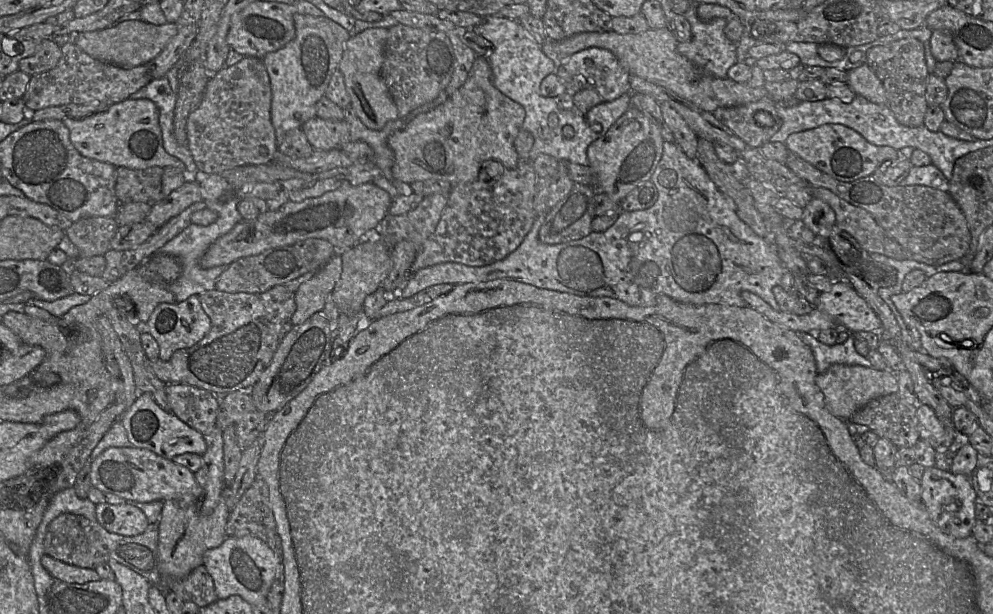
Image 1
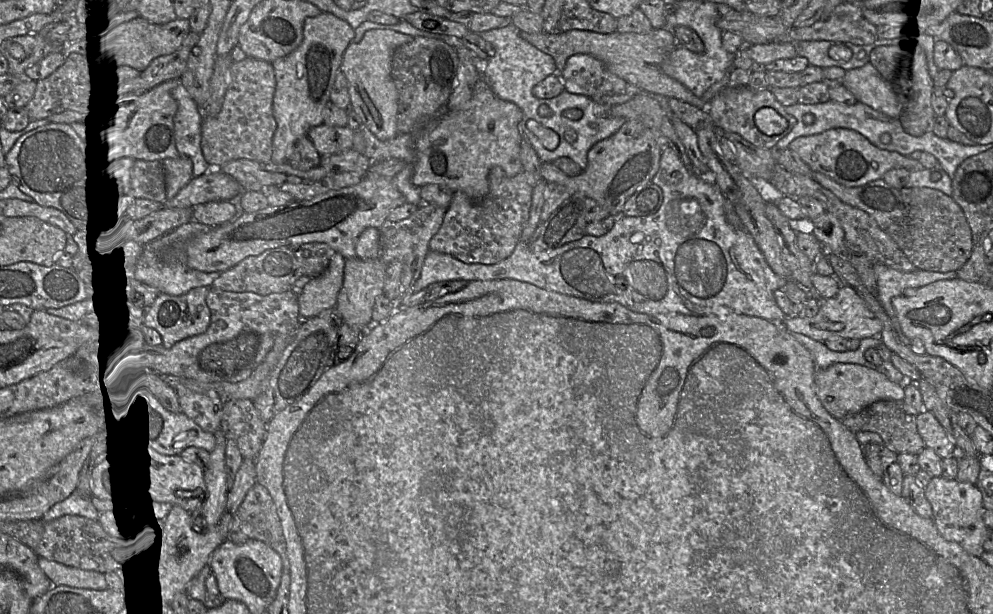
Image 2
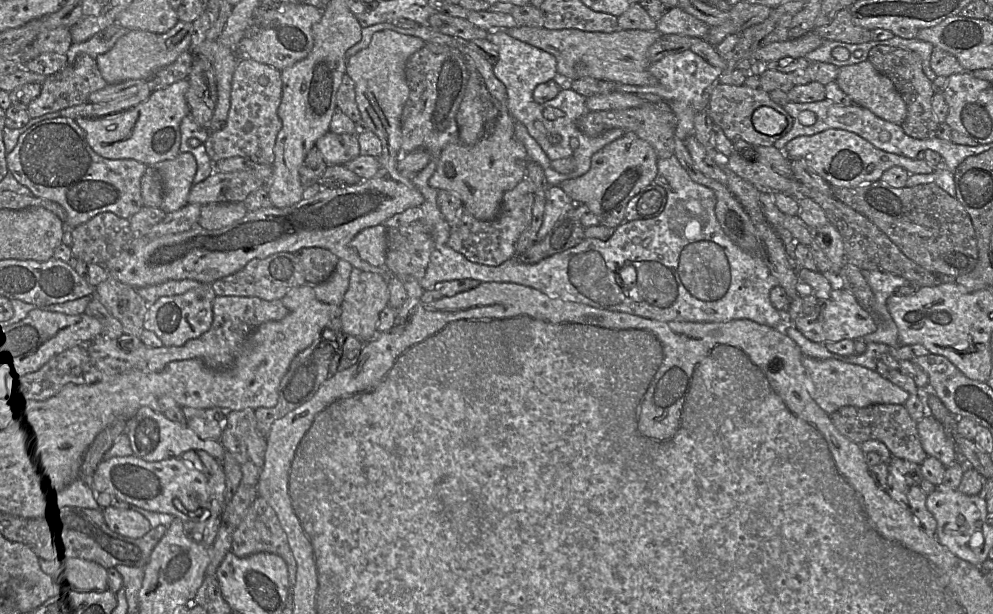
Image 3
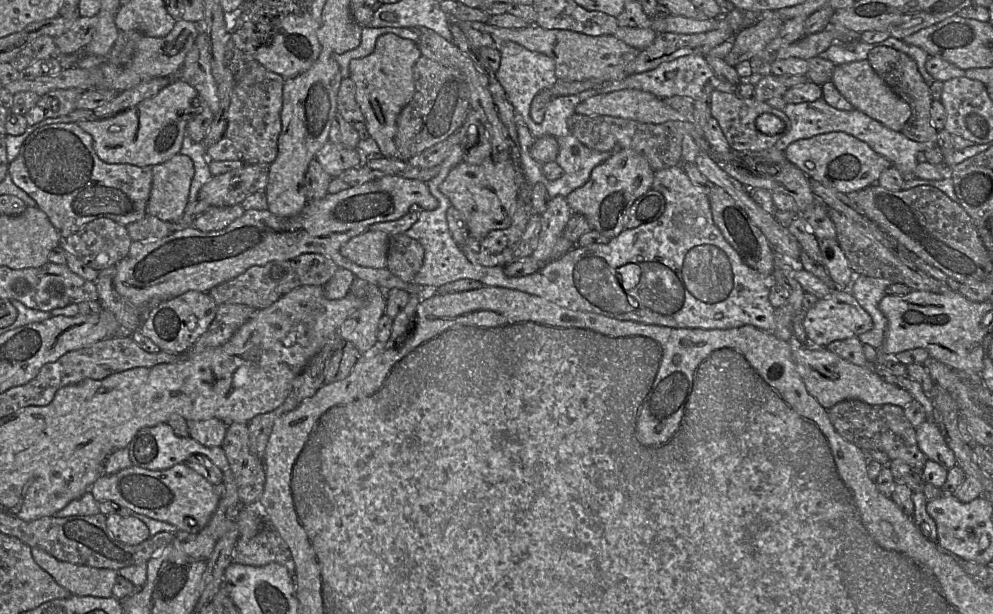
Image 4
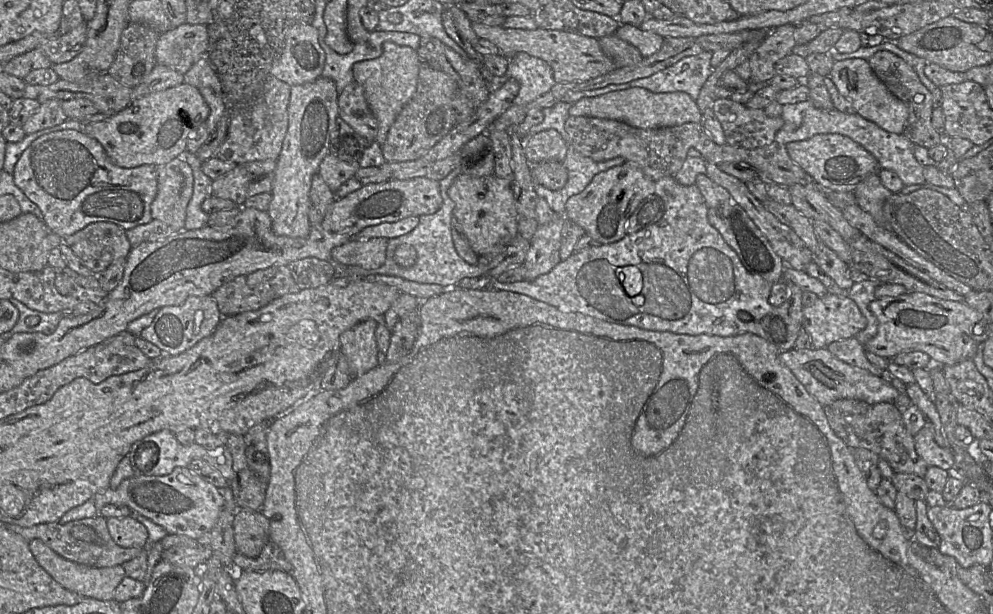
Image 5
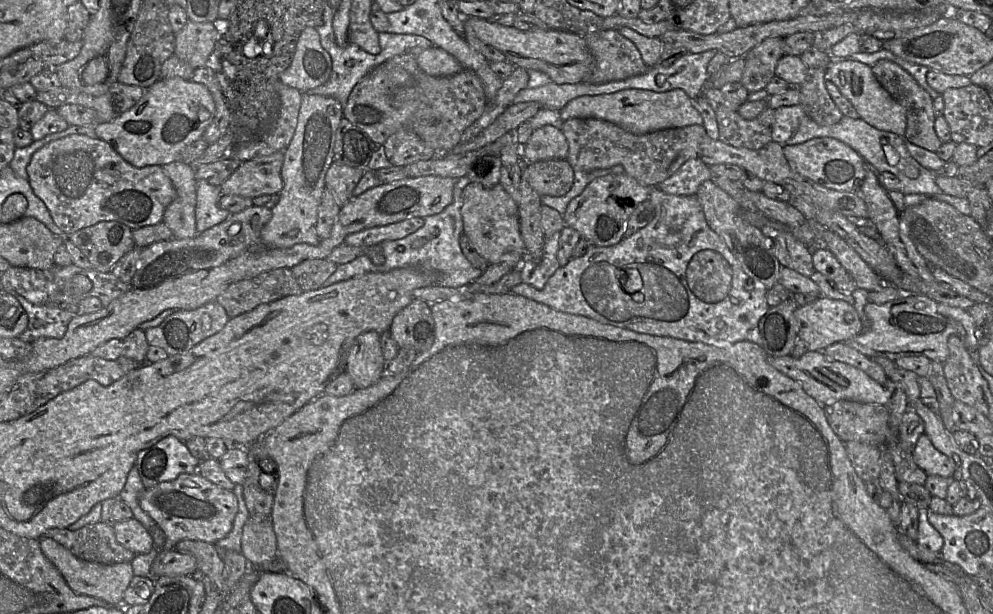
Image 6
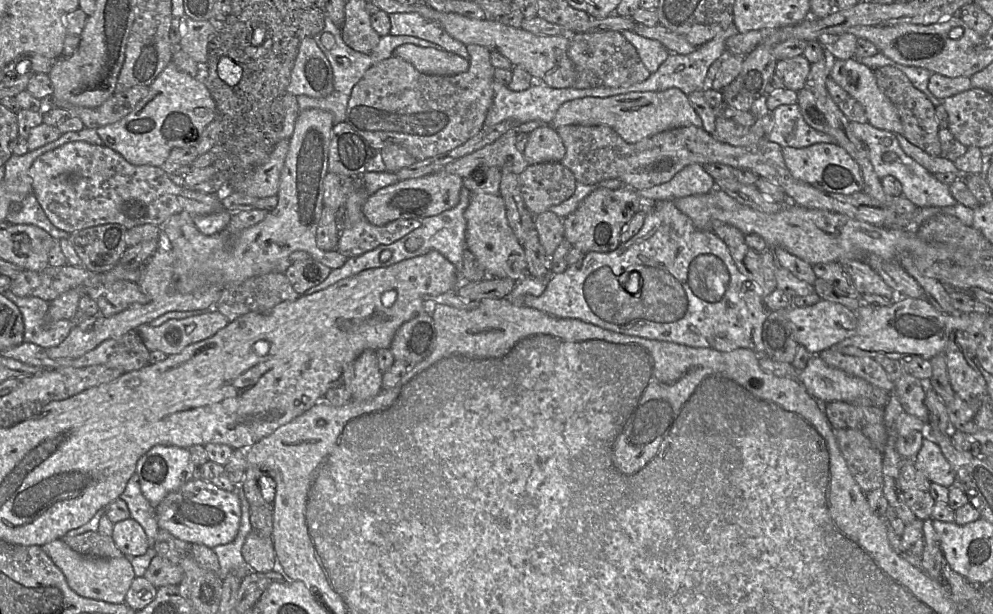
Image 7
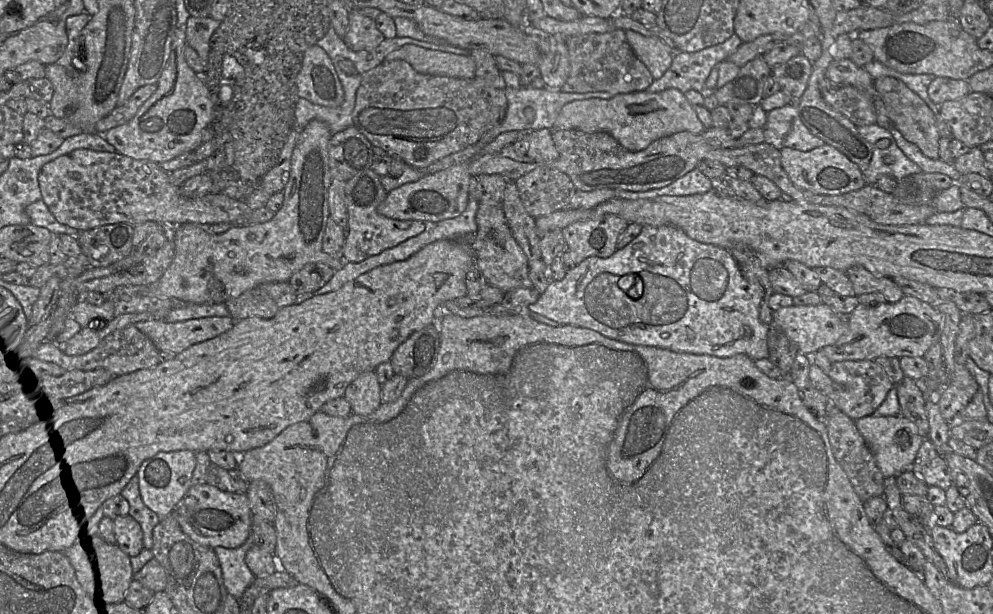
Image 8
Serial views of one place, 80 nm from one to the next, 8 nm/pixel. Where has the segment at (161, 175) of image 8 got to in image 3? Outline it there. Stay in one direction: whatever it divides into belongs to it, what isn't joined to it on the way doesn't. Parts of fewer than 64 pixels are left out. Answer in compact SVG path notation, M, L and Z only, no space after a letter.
M59 117L31 127L19 137L15 148L8 154L6 153L6 162L9 172L16 179L16 181L27 187L35 197L57 203L63 207L67 214L65 230L72 230L75 227L86 223L96 215L105 212L113 213L124 219L129 219L143 207L141 196L141 178L148 166L132 159L109 160L99 156L91 149L87 143L85 132L78 126L74 119Z

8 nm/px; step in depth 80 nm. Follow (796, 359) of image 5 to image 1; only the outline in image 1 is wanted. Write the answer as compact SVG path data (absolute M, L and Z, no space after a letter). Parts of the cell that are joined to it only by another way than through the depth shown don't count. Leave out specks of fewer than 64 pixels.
M833 364L825 372L818 374L816 384L824 395L828 411L845 421L870 401L898 392L898 380L894 373L842 364Z

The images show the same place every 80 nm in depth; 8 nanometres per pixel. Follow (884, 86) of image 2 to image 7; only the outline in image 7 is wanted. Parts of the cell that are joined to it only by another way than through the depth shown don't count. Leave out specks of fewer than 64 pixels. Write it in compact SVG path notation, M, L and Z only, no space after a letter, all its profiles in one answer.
M854 58L836 59L829 77L864 107L869 124L903 134L898 110L879 89L873 70Z

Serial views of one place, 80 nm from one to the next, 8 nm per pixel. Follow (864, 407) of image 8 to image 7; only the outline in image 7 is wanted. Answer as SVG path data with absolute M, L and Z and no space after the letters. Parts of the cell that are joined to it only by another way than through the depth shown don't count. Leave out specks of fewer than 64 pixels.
M831 348L817 354L827 365L840 369L845 373L860 377L874 386L891 392L892 382L884 368L872 357L842 354Z

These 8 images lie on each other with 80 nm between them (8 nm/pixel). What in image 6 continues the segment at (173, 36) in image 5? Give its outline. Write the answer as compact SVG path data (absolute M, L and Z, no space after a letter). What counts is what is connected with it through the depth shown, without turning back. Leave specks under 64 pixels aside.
M188 20L186 25L175 34L174 55L188 63L193 69L206 66L209 55L219 39L219 32L211 22L193 22Z

